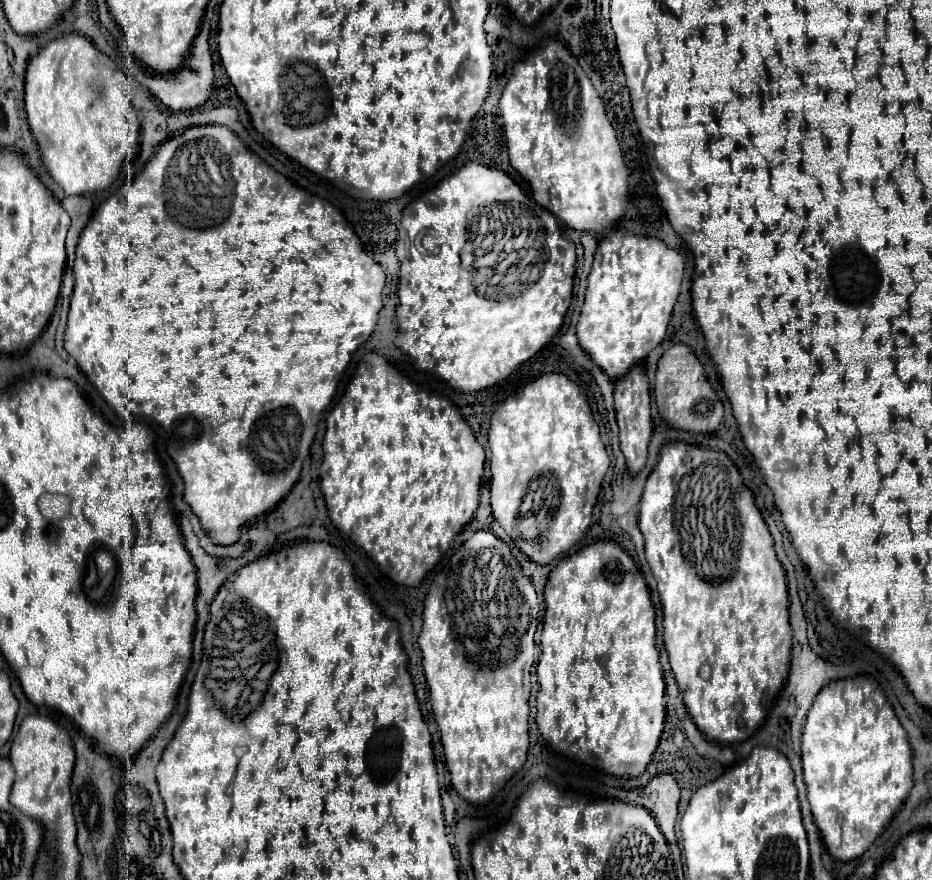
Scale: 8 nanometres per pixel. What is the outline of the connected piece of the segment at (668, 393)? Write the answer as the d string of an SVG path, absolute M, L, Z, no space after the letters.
M672 345L658 361L654 397L660 417L674 429L688 433L714 433L722 421L722 403L714 389L710 387L702 363L696 359L690 347Z

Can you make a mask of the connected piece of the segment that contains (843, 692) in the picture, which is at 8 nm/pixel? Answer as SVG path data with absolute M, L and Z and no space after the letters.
M866 677L832 681L818 695L808 713L802 735L802 767L806 795L812 807L814 823L820 829L826 851L836 861L852 861L860 857L894 819L900 805L908 799L914 785L912 751L906 731L884 693L876 693L876 683Z

